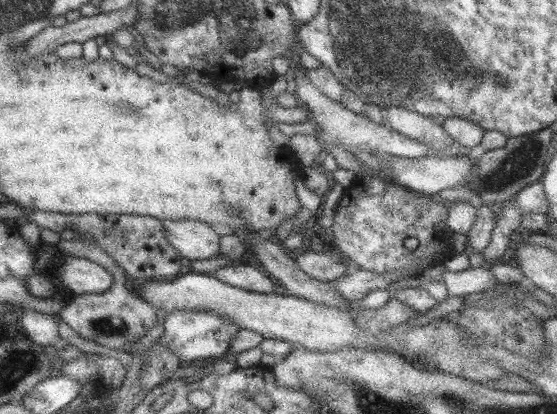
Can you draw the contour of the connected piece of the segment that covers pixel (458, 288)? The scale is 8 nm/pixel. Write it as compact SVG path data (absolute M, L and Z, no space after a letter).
M479 266L462 270L445 270L441 273L441 279L446 287L448 296L469 296L471 293L493 289L497 282L488 270L488 267Z

